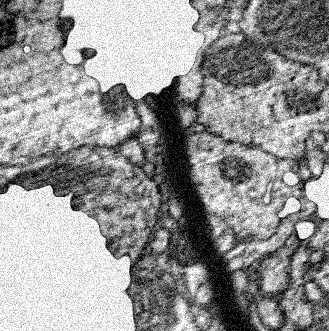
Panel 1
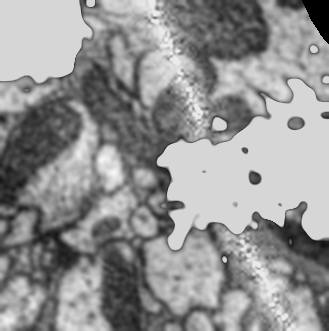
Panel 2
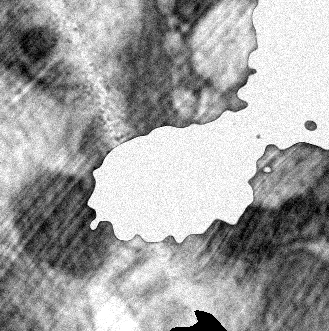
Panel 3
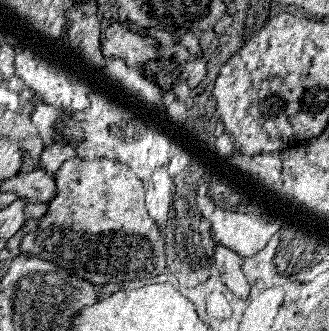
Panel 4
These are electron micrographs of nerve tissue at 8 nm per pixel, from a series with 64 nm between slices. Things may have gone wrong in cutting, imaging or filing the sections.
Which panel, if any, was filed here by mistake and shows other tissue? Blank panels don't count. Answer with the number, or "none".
none

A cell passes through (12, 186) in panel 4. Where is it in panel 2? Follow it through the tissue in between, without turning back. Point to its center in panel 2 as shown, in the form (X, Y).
(21, 232)

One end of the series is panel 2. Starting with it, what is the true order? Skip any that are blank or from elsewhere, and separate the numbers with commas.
2, 4, 3, 1

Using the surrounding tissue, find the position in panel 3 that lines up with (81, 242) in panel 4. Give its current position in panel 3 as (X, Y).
(273, 218)

